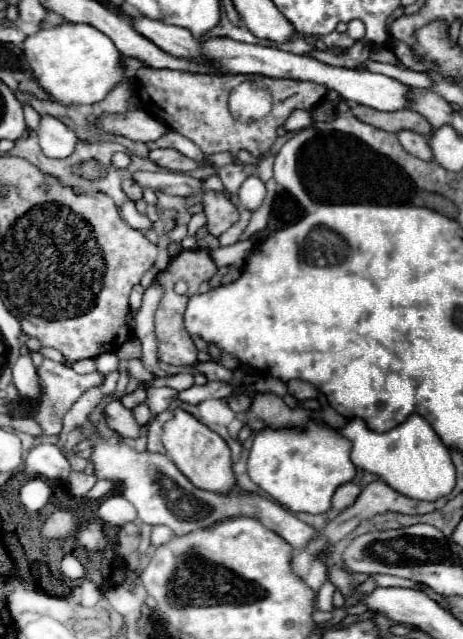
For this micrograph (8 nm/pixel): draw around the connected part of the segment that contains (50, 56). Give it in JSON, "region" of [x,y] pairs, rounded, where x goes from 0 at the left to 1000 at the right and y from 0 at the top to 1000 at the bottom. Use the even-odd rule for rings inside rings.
{"region":[[[138,33],[121,42],[91,42],[78,55],[52,64],[52,86],[82,130],[112,149],[117,158],[134,164],[199,164],[220,158],[251,133],[272,124],[263,83],[251,77],[246,64],[186,36]]]}

